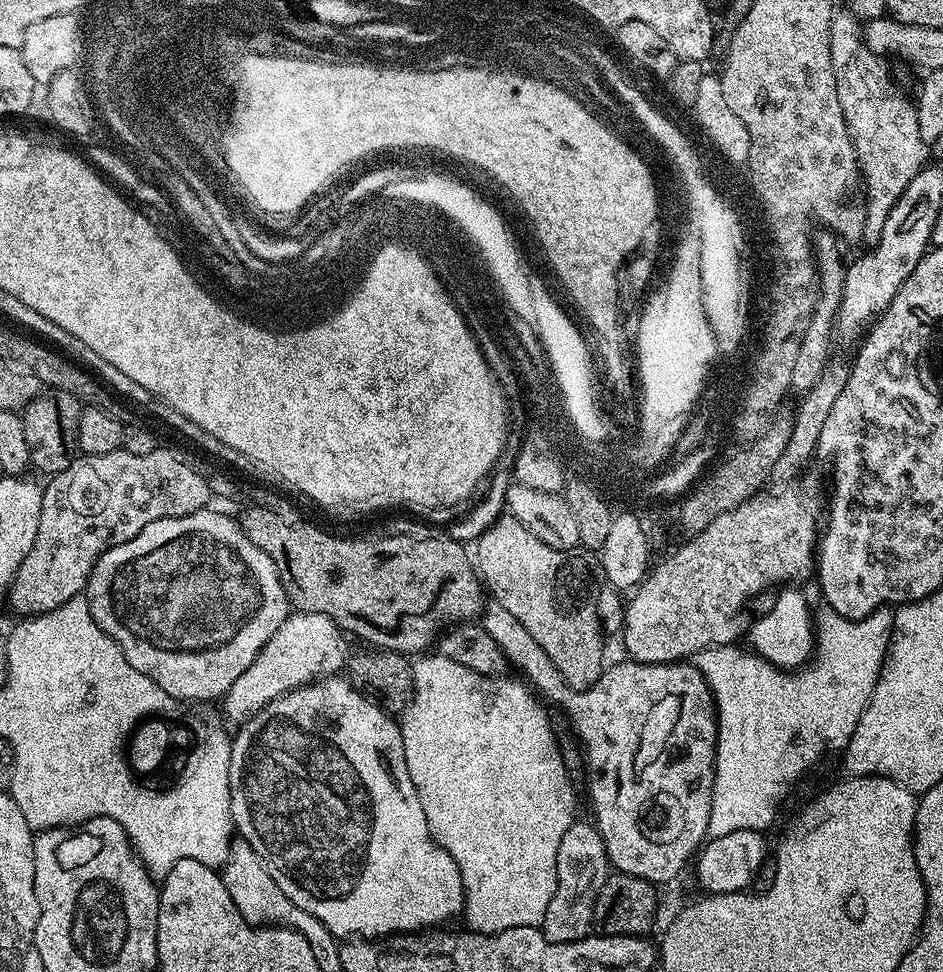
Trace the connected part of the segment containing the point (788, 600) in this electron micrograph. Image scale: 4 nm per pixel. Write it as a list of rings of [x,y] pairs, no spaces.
[[[784,586],[779,589],[780,592],[772,600],[772,605],[757,618],[752,624],[752,629],[747,629],[746,640],[752,643],[751,651],[755,655],[761,656],[764,660],[768,660],[775,668],[781,670],[800,670],[805,667],[813,659],[814,645],[816,642],[816,634],[814,631],[814,612],[808,609],[808,600],[799,592],[799,587]]]

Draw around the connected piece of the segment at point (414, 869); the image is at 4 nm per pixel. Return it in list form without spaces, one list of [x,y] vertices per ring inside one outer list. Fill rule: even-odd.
[[[329,678],[308,684],[305,688],[296,688],[280,696],[261,710],[257,716],[245,720],[239,725],[236,737],[230,741],[230,806],[235,831],[258,854],[260,863],[266,866],[270,878],[278,882],[282,894],[294,902],[306,914],[314,914],[326,930],[337,938],[363,938],[375,941],[377,938],[392,938],[397,934],[420,934],[425,930],[444,926],[448,916],[459,917],[464,911],[464,887],[462,874],[442,846],[434,842],[426,826],[426,810],[414,790],[410,770],[406,770],[404,739],[399,723],[380,707],[375,699],[369,698],[347,679]]]

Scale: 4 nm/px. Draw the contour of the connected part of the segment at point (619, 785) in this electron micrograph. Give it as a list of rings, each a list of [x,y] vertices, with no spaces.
[[[495,602],[489,603],[482,612],[482,627],[490,634],[490,638],[494,638],[494,642],[502,650],[502,654],[506,659],[508,659],[509,665],[513,669],[520,668],[521,674],[519,673],[519,675],[545,701],[548,699],[550,703],[557,704],[564,711],[564,716],[568,719],[569,726],[576,731],[576,736],[580,739],[578,744],[582,749],[582,764],[585,769],[588,767],[588,796],[592,799],[592,812],[596,815],[594,823],[596,829],[600,831],[600,837],[604,839],[604,849],[608,855],[609,865],[616,872],[625,872],[627,876],[649,880],[651,884],[657,886],[663,886],[669,880],[677,879],[681,875],[680,871],[687,864],[689,867],[690,861],[699,853],[708,836],[712,787],[714,786],[715,778],[716,706],[712,703],[712,691],[708,689],[706,678],[697,670],[695,663],[639,664],[637,660],[628,658],[625,659],[625,664],[616,664],[613,668],[612,665],[605,667],[604,673],[600,675],[598,682],[594,682],[594,686],[590,686],[584,692],[579,692],[564,681],[562,674],[558,674],[558,670],[548,654],[538,646],[537,642],[534,642],[534,637],[530,635],[526,627],[522,626],[522,622],[518,622],[518,618],[514,618],[514,614],[510,614],[510,610],[506,610],[506,606]]]

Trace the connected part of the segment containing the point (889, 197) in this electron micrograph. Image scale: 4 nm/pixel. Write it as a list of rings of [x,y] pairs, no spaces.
[[[847,10],[837,11],[832,17],[830,62],[838,86],[838,102],[842,102],[842,114],[858,154],[860,173],[864,176],[866,222],[863,239],[874,245],[882,234],[882,226],[886,226],[890,210],[898,198],[902,198],[906,186],[910,186],[912,179],[925,167],[926,145],[922,134],[918,134],[915,103],[896,89],[888,69],[889,61],[866,46],[861,21]]]

